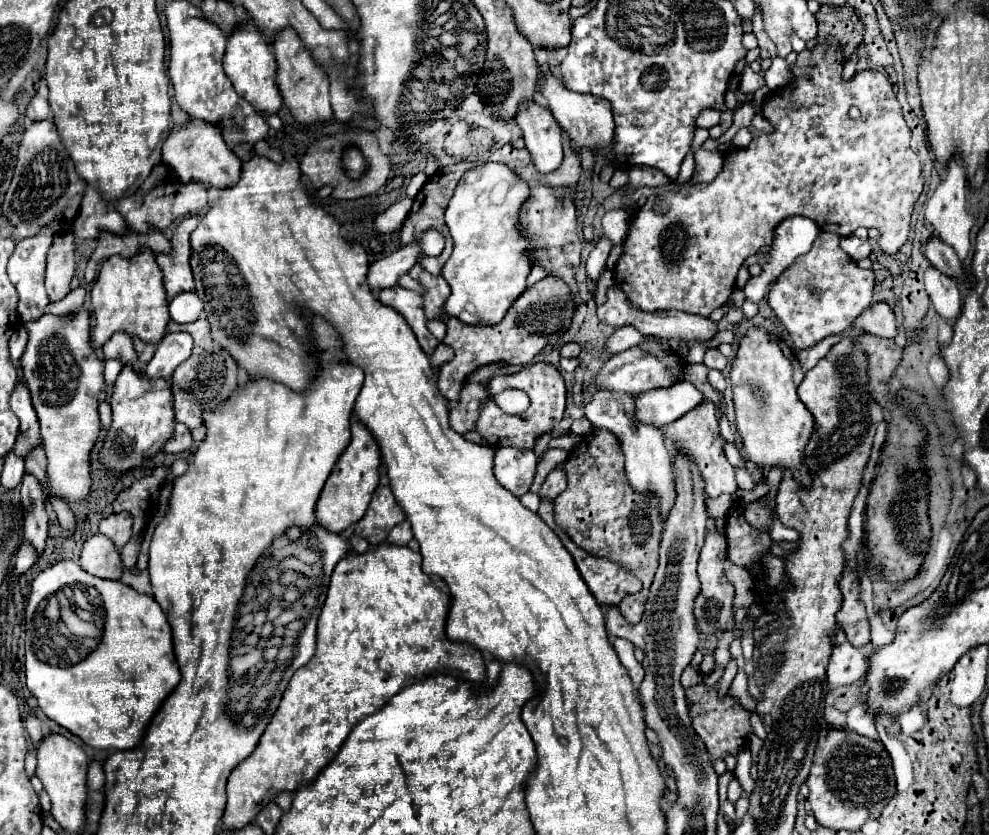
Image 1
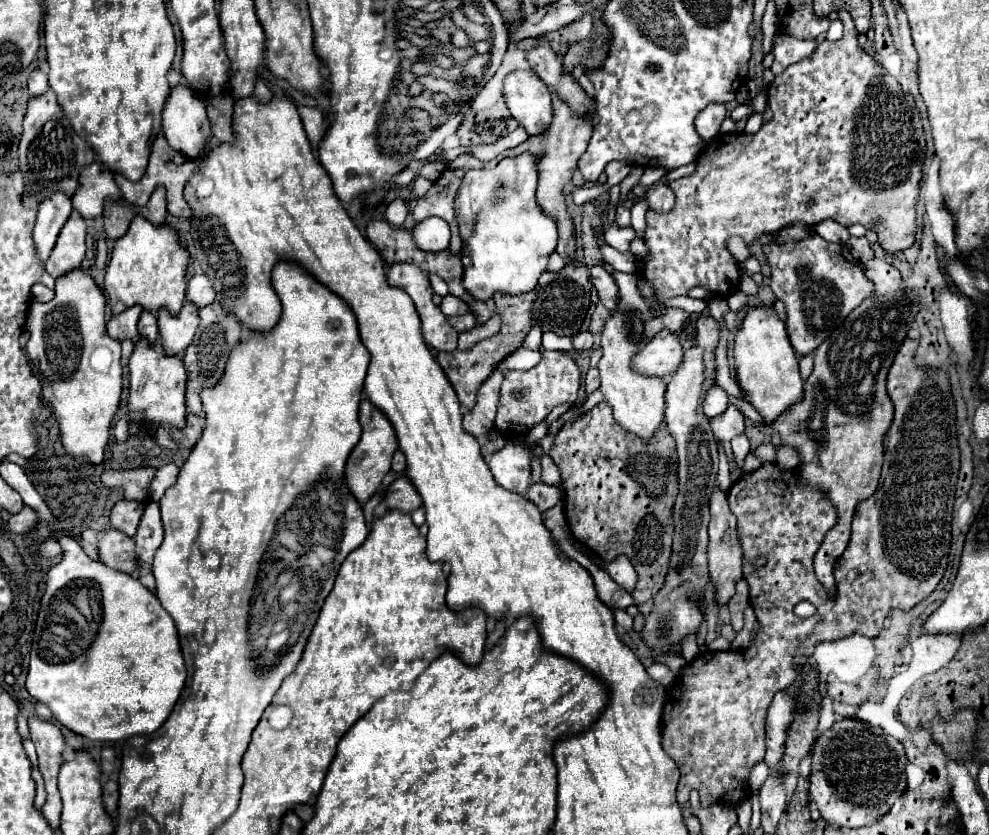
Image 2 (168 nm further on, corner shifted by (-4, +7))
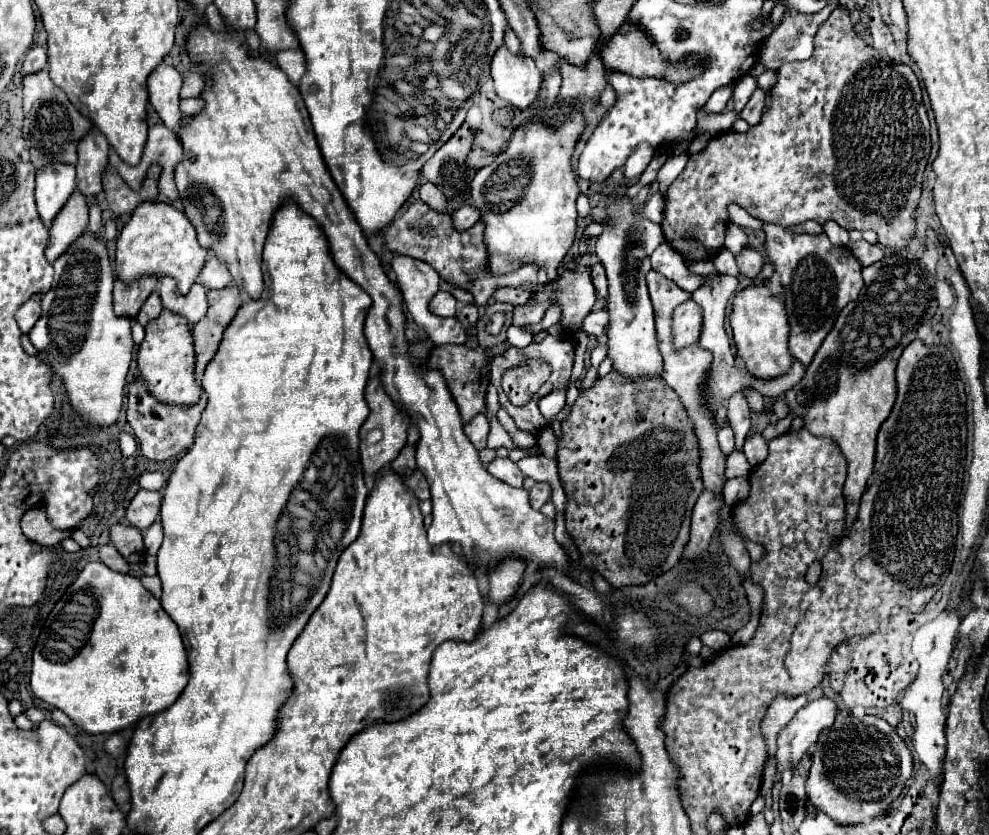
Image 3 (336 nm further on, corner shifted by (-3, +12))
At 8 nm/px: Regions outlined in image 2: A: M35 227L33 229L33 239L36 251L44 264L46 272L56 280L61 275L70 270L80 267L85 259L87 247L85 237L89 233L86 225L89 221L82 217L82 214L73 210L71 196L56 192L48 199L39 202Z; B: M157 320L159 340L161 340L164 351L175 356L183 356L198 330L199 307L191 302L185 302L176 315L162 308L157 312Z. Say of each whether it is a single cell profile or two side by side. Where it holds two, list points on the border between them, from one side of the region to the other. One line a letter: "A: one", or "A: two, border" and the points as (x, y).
A: two, border (72, 209), (57, 234), (45, 262)
B: one

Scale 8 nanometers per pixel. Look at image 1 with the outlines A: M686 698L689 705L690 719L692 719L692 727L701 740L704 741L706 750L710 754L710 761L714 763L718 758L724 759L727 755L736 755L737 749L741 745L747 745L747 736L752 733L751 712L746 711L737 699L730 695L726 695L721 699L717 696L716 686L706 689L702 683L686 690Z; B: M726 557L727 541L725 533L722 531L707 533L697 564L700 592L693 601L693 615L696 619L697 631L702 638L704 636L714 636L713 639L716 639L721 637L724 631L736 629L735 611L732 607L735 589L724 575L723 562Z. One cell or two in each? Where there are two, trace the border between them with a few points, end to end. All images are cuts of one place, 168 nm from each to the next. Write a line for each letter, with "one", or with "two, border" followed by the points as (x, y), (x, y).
A: one
B: one

